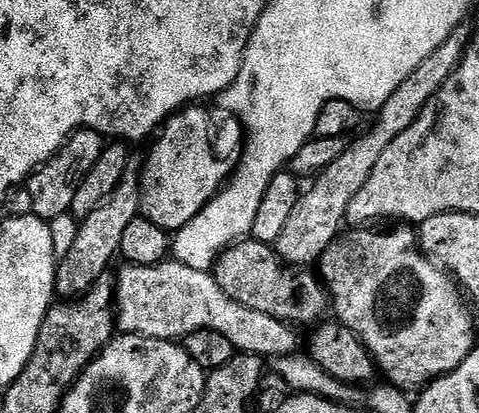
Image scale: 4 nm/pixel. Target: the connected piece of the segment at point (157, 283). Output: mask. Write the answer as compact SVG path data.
M166 259L159 265L131 265L122 264L121 274L118 272L115 277L115 325L122 334L134 333L140 337L154 337L155 339L163 339L164 341L177 341L191 336L192 333L203 331L217 331L219 335L224 335L226 339L231 339L234 350L242 353L256 353L262 359L272 359L275 357L287 357L298 352L297 337L294 326L280 321L278 317L271 315L263 315L263 311L251 311L247 307L243 307L239 303L235 303L235 299L231 299L221 290L219 283L214 279L212 272L204 273L203 271L195 271L195 267L187 267L183 263L172 259Z

